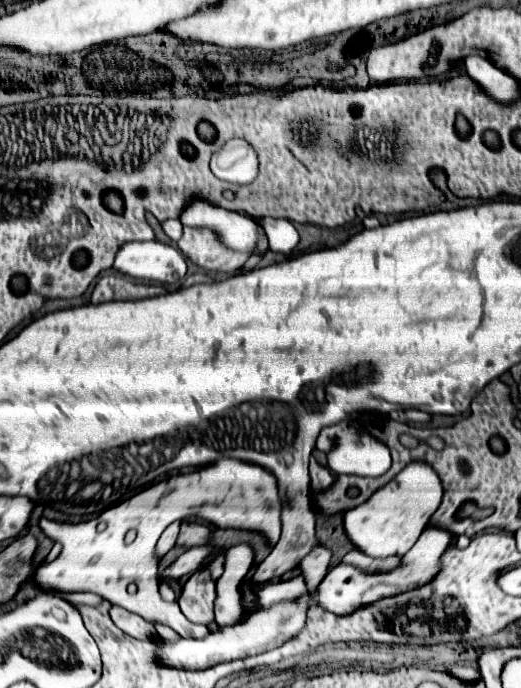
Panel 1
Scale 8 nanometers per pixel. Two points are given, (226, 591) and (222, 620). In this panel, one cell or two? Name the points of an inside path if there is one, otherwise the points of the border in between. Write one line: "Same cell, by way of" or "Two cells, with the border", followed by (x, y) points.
Same cell, by way of (228, 606)

